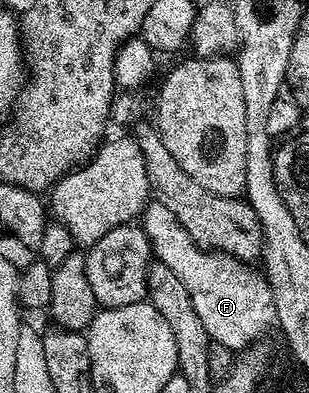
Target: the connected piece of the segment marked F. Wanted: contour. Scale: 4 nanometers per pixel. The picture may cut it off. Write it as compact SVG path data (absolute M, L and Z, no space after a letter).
M150 203L146 205L145 212L141 214L139 218L139 224L142 229L145 230L145 234L147 235L149 242L153 247L153 256L156 258L160 264L166 265L167 267L171 267L171 271L175 271L175 275L179 275L179 279L183 283L183 287L187 287L187 295L191 295L191 303L195 307L195 311L199 315L199 320L203 323L203 327L207 327L207 335L209 336L210 341L218 344L225 345L228 349L232 349L234 351L244 350L246 347L244 345L249 345L252 341L257 341L261 336L264 335L265 332L268 331L269 328L274 328L277 325L277 308L275 307L275 303L273 302L273 292L271 291L271 287L269 286L269 282L265 280L264 276L260 272L257 273L255 270L251 269L246 262L236 259L236 257L229 256L226 253L214 251L212 249L202 249L200 246L193 241L191 235L184 230L184 227L181 226L171 213L167 209L167 207L158 204L158 203Z

